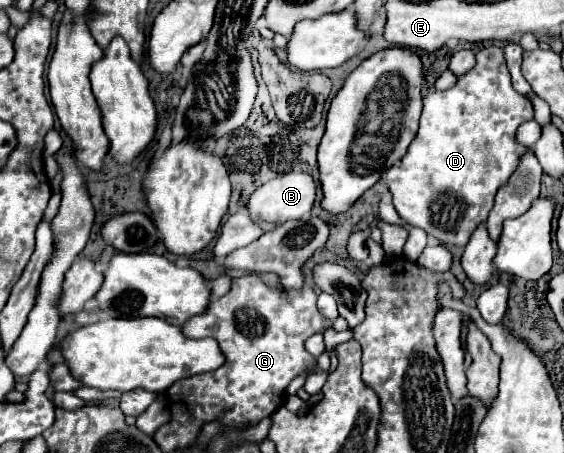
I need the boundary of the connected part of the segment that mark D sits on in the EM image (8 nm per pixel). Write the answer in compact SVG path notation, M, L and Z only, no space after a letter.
M483 47L477 51L477 65L461 75L447 91L431 91L423 97L423 113L419 133L409 145L407 155L387 173L387 185L393 195L397 213L415 227L425 229L443 245L465 247L473 231L487 219L493 209L493 199L499 187L507 185L513 171L519 167L521 155L531 151L517 143L515 133L523 121L533 119L533 105L527 95L521 95L511 85L511 75L503 59L501 47Z

